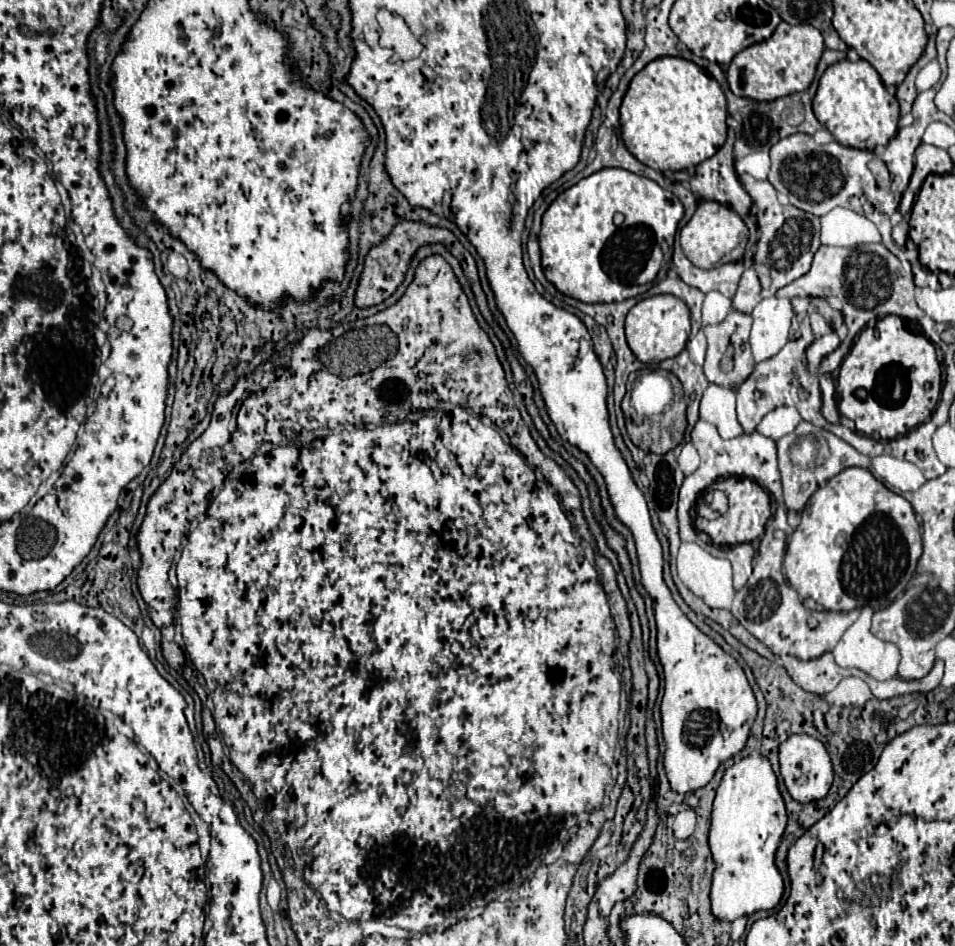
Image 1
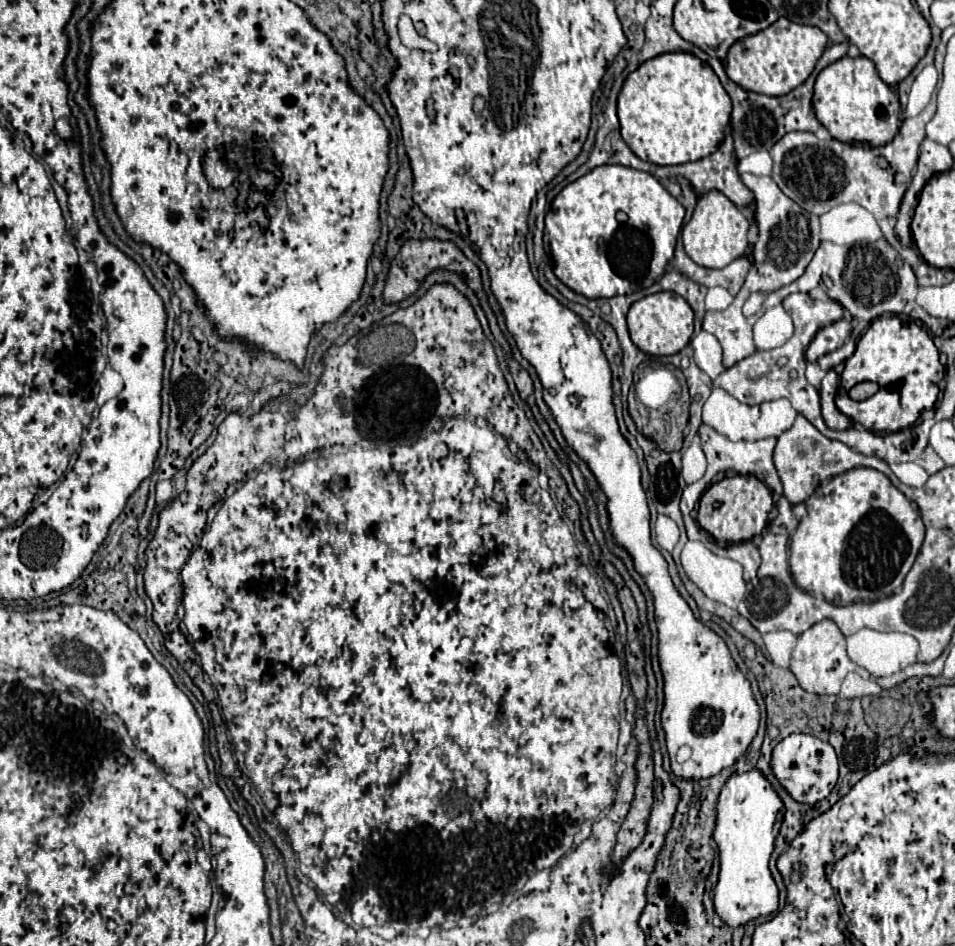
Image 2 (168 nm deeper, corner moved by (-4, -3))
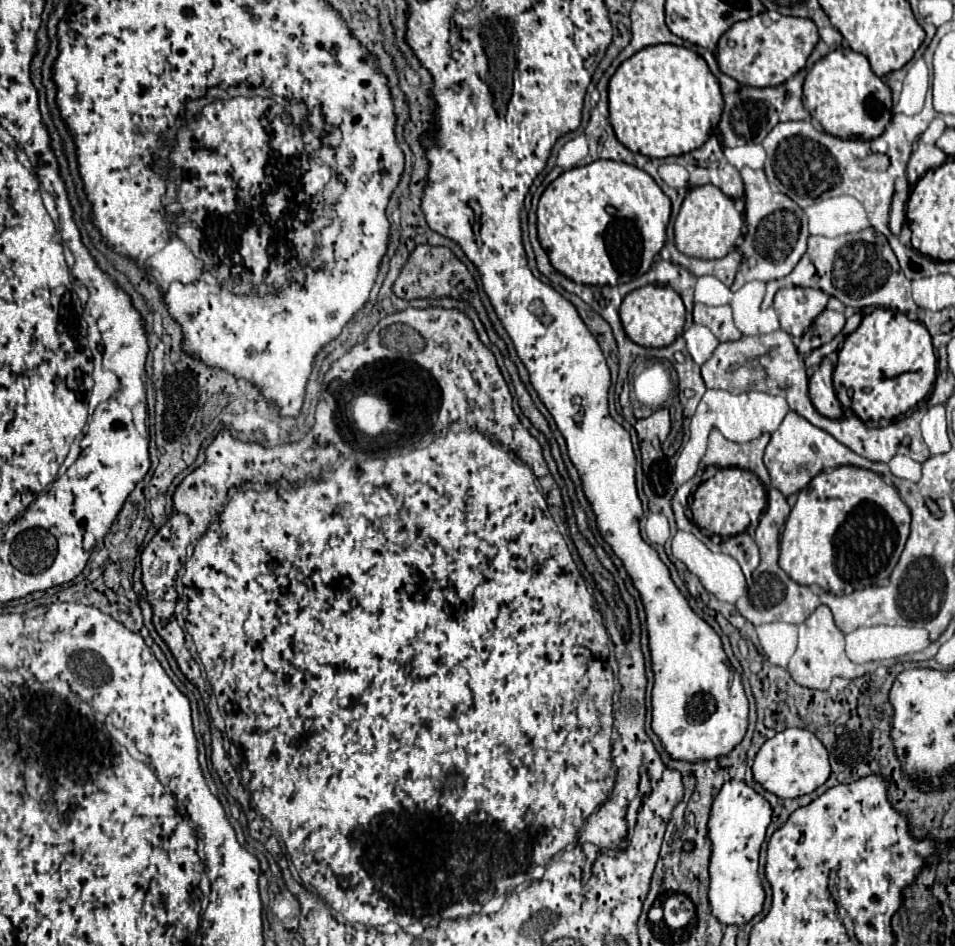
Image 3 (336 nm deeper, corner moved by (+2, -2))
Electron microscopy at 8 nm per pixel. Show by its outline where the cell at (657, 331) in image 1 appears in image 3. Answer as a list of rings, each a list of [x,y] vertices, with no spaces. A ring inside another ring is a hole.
[[[642,286],[622,300],[620,320],[626,336],[638,346],[664,348],[670,346],[684,330],[684,304],[670,286]]]

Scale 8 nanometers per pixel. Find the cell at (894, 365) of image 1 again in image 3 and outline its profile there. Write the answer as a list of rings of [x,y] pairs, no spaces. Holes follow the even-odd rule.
[[[876,308],[864,316],[862,324],[846,338],[844,348],[838,352],[838,364],[834,368],[834,390],[844,408],[850,408],[862,422],[868,420],[894,420],[908,410],[916,408],[920,400],[928,396],[936,380],[936,356],[928,330],[922,322],[910,320],[902,312]]]

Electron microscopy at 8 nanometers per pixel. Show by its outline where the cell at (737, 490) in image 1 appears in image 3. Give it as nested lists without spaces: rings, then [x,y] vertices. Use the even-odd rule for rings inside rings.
[[[722,468],[716,472],[714,478],[698,486],[690,510],[692,520],[700,530],[708,534],[734,536],[744,532],[750,524],[754,524],[760,518],[764,506],[766,506],[766,492],[754,474],[740,468]]]

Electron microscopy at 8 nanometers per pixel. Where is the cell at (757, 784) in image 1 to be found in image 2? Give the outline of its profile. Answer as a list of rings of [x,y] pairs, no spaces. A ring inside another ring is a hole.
[[[758,769],[732,775],[718,797],[714,841],[720,855],[720,875],[714,889],[714,907],[728,927],[740,927],[750,919],[778,911],[778,887],[768,861],[782,825],[778,823],[782,807],[780,797]]]

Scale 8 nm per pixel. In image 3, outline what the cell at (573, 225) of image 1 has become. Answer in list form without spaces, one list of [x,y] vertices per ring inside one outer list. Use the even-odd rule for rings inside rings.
[[[596,160],[560,174],[544,190],[538,204],[538,238],[552,266],[572,282],[588,286],[618,286],[646,274],[666,242],[668,222],[670,198],[654,178],[636,166],[614,160]],[[608,204],[616,208],[614,216],[606,212]]]

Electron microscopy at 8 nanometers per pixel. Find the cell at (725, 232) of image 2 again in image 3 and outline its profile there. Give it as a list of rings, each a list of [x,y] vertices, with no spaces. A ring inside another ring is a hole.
[[[706,184],[688,190],[684,204],[680,208],[680,214],[674,222],[676,232],[676,248],[692,258],[706,258],[706,260],[718,260],[724,258],[728,252],[736,248],[736,240],[742,234],[742,214],[736,212],[734,202],[722,194],[720,188]]]

